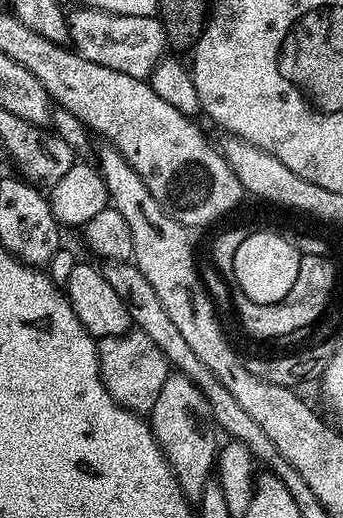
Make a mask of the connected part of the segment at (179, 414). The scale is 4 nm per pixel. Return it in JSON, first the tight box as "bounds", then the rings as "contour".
{"bounds":[149,375,217,502],"contour":[[[167,375],[165,386],[161,386],[161,395],[157,397],[157,402],[153,402],[149,423],[151,433],[161,446],[181,490],[188,500],[198,502],[202,499],[205,486],[212,479],[217,464],[217,425],[211,417],[205,394],[188,376]]]}

